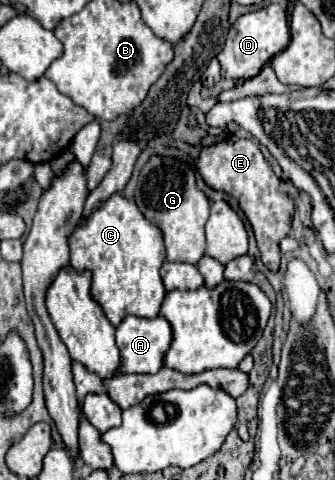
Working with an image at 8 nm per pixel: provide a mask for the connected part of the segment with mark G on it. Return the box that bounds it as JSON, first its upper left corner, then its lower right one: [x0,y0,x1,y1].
[134,155,210,263]

